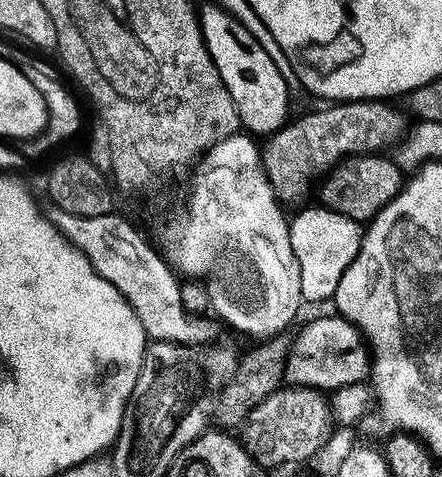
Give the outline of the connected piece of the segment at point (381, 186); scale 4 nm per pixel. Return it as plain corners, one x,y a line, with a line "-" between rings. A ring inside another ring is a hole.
356,155
339,162
322,178
319,197
326,208
360,223
370,222
392,201
405,184
404,170
387,155

